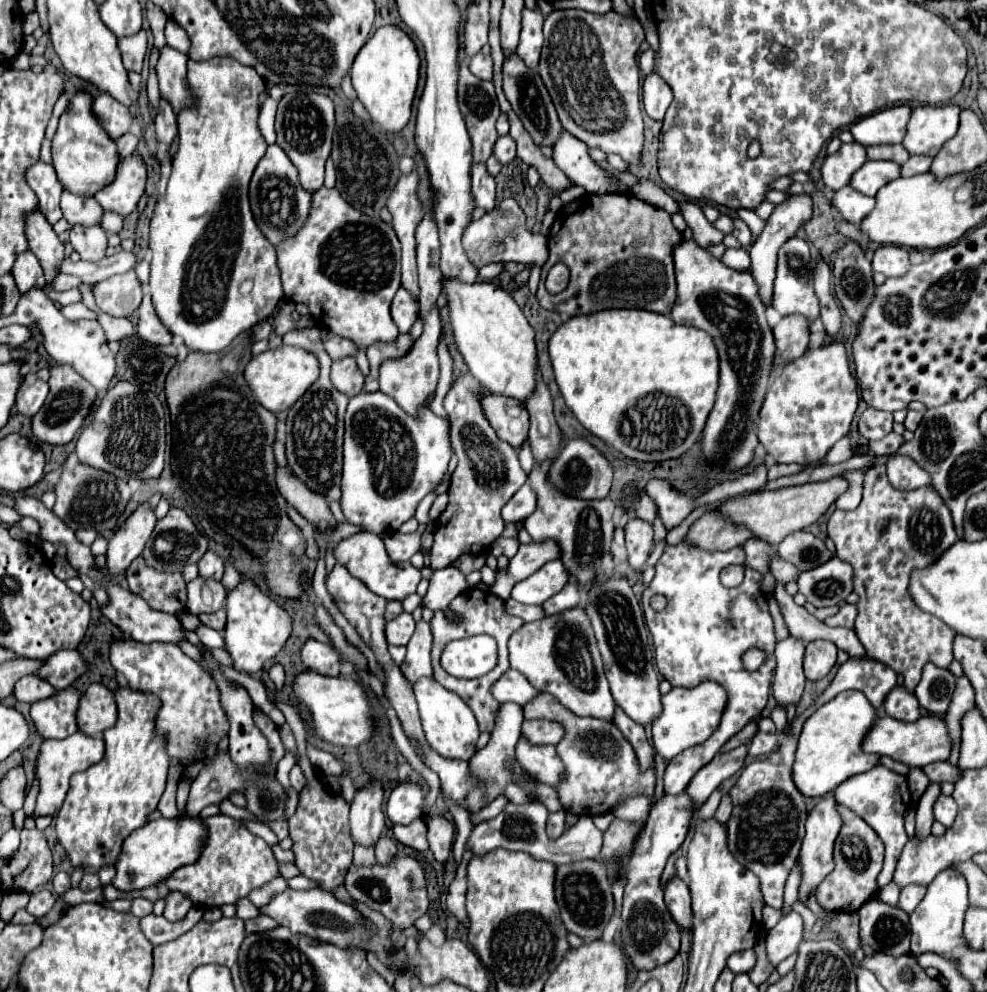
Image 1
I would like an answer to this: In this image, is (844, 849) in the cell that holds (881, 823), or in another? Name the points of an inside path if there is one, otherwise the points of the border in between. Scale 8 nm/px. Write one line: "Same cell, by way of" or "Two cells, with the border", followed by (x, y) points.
Two cells, with the border (839, 806), (847, 807), (854, 811), (854, 813), (857, 813), (876, 831), (881, 842), (884, 842), (885, 859), (882, 872), (877, 878), (878, 890)

